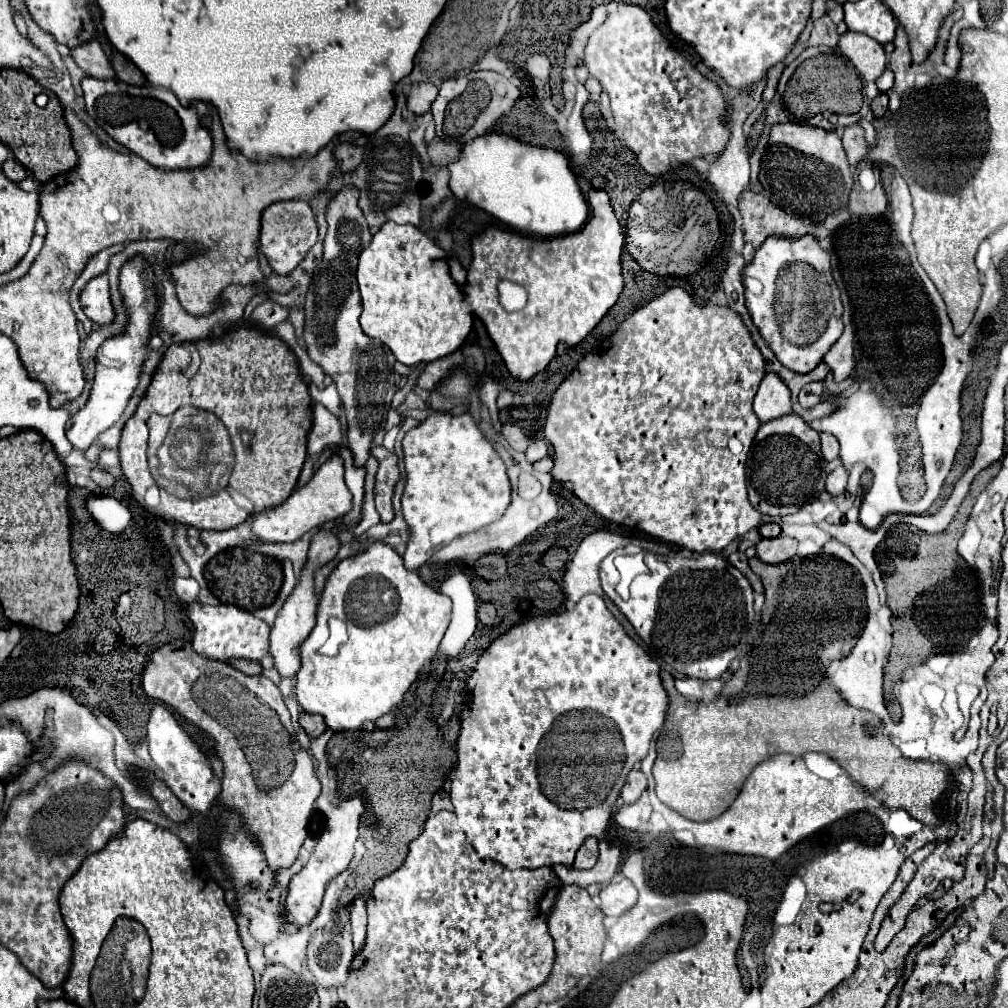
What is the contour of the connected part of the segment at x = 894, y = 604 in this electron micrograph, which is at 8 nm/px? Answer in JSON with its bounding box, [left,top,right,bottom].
[880,461,1000,659]

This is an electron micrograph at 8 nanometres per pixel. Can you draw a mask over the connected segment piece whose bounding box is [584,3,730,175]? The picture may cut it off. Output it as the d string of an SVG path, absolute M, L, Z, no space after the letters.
M620 3L606 21L590 35L584 63L592 77L600 81L610 99L610 109L616 128L622 132L624 143L634 151L638 163L650 175L666 173L668 169L688 163L696 157L718 155L730 137L726 123L728 103L718 83L704 77L690 61L686 61L662 35L652 17L638 5Z

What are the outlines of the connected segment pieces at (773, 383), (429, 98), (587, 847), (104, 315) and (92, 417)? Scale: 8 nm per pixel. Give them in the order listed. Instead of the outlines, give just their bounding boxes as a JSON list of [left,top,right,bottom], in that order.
[[754,373,792,423],[408,83,438,115],[574,837,598,869],[80,275,114,325],[66,273,158,451]]

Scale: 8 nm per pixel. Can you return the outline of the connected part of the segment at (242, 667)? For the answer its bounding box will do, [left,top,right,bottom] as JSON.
[228,661,262,675]

